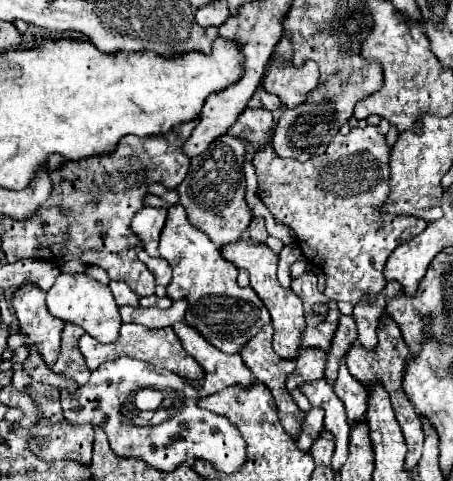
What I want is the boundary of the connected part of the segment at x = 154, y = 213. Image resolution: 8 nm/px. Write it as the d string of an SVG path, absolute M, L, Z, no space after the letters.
M140 208L132 220L132 232L142 240L144 250L150 256L158 254L158 238L166 222L166 208Z

